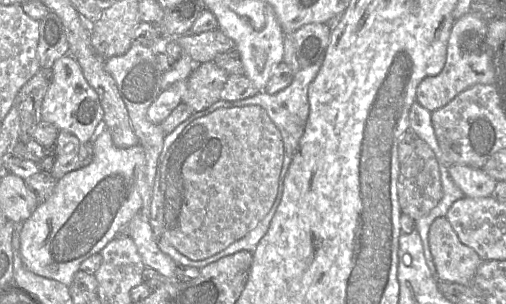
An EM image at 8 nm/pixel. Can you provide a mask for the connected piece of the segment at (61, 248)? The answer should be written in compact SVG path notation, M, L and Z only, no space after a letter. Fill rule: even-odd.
M102 125L93 140L93 152L91 163L58 180L52 195L38 205L30 218L17 224L20 225L20 254L26 268L68 287L80 270L80 264L99 253L114 239L118 230L140 212L143 202L143 185L146 182L146 157L143 147L140 144L125 149L116 147L110 131Z

